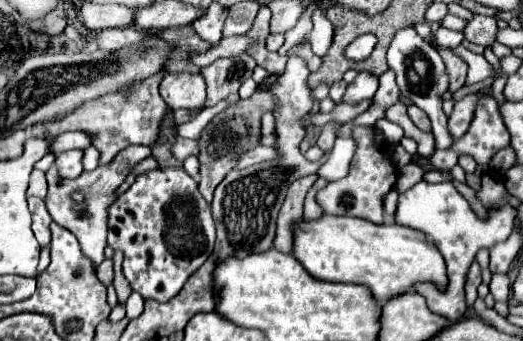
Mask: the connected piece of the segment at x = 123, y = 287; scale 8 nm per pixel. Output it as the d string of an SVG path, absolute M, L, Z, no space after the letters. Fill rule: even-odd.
M115 252L115 258L113 258L113 264L115 264L115 280L113 280L113 286L115 286L115 292L117 292L117 302L121 306L125 306L125 302L127 302L127 298L131 294L131 288L129 288L129 284L125 280L123 272L121 272L121 260L123 260L121 258L121 252Z

